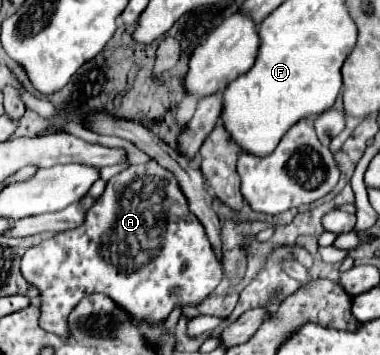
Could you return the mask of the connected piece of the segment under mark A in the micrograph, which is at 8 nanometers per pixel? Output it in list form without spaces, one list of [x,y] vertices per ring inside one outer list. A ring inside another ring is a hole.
[[[150,161],[146,165],[130,165],[120,175],[112,177],[104,195],[96,201],[92,211],[88,211],[84,225],[62,231],[28,249],[22,257],[22,275],[40,289],[40,327],[64,335],[64,331],[68,331],[70,311],[82,297],[92,293],[104,293],[114,299],[132,315],[134,323],[160,325],[174,305],[190,307],[202,303],[222,281],[222,265],[212,251],[202,223],[188,211],[188,203],[184,203],[174,175],[164,171],[156,161]]]

